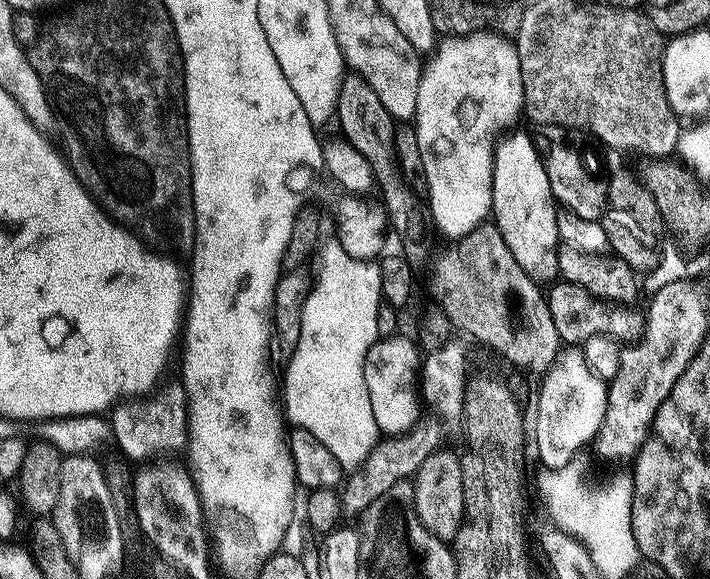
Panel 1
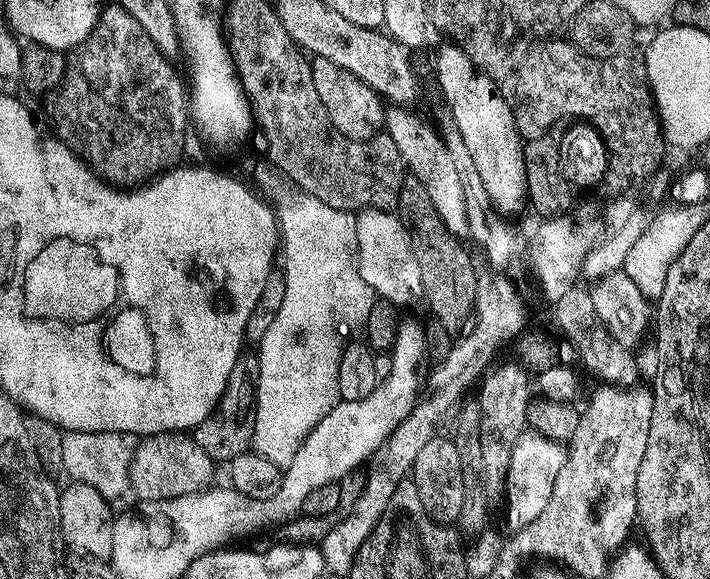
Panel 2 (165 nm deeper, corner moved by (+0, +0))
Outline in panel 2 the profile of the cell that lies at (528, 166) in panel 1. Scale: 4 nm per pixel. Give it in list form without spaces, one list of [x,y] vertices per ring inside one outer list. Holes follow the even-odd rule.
[[[452,44],[446,45],[437,54],[436,74],[446,96],[445,103],[462,132],[467,149],[473,155],[474,165],[486,186],[492,207],[501,214],[516,212],[520,207],[525,207],[528,187],[524,173],[522,137],[497,81],[480,72],[463,47],[455,48]]]

